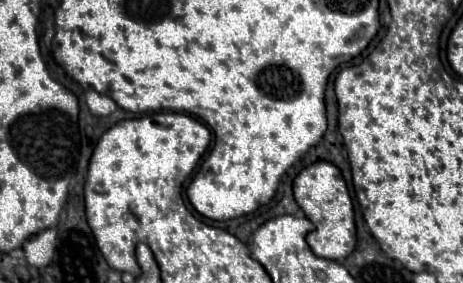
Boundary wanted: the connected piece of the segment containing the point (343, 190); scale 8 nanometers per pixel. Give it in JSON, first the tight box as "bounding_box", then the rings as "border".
{"bounding_box":[292,161,356,261],"border":[[[328,161],[312,163],[310,167],[302,169],[296,175],[292,191],[294,191],[296,203],[314,225],[314,230],[306,237],[312,253],[324,259],[334,259],[334,261],[346,259],[356,245],[356,227],[354,227],[354,209],[350,209],[352,205],[350,205],[348,187],[340,169]]]}

